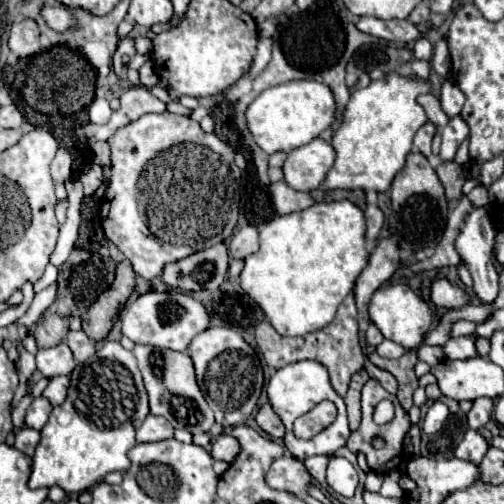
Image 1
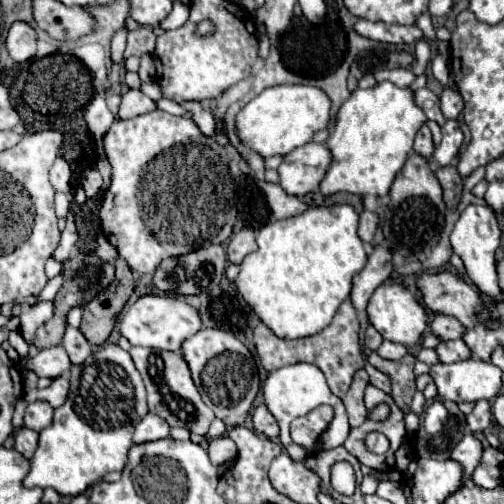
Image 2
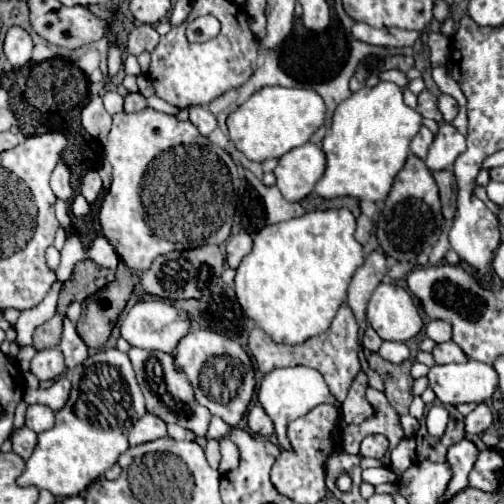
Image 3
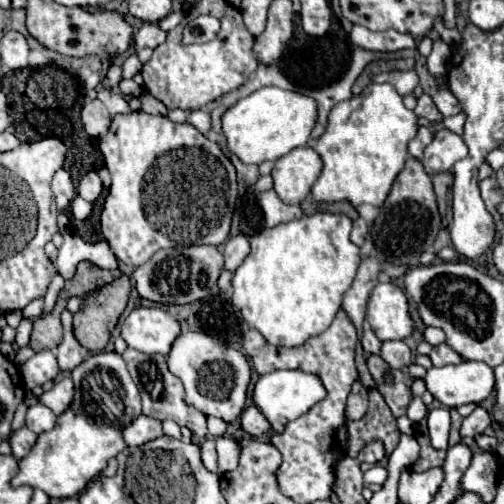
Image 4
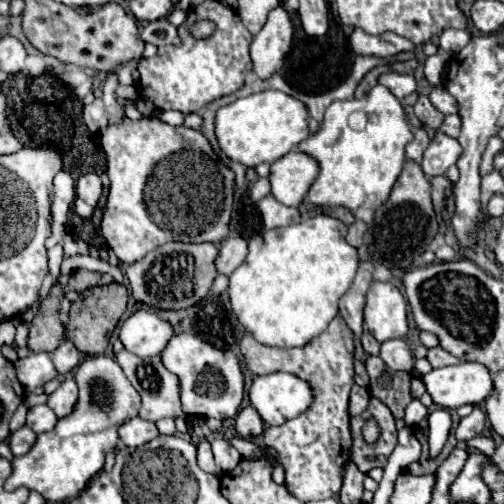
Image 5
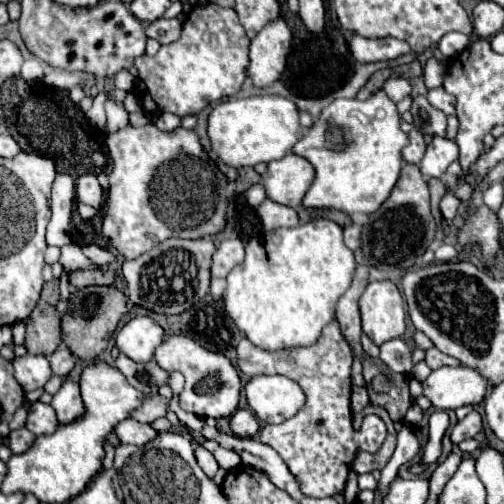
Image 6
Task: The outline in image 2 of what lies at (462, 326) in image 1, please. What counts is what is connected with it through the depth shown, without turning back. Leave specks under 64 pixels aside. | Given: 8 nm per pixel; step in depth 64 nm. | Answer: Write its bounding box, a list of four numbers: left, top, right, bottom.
[430,316,464,342]

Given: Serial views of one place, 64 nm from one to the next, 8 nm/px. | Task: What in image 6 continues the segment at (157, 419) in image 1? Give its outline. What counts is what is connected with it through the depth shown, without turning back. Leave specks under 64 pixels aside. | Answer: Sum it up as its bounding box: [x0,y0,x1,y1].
[114,418,156,446]

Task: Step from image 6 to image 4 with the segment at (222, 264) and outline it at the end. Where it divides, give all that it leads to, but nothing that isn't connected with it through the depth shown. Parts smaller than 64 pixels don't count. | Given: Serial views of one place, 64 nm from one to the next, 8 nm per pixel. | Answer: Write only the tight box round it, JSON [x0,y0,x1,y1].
[224,234,250,272]

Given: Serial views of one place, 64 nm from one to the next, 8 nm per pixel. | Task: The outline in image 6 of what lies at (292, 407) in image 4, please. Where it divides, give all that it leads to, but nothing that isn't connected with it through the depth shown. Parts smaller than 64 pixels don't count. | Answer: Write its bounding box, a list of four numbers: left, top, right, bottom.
[244,376,304,424]

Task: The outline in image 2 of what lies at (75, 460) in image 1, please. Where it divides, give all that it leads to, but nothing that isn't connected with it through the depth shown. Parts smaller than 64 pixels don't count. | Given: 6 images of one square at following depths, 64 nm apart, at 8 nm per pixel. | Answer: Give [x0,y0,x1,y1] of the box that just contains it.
[22,344,146,496]

